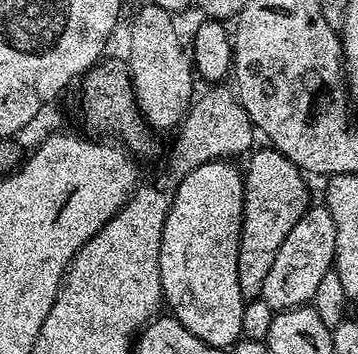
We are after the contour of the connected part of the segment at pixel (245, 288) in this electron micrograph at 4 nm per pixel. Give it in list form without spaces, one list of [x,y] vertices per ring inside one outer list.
[[[265,148],[253,149],[247,155],[248,167],[243,167],[244,175],[244,215],[240,229],[240,247],[238,248],[238,288],[245,300],[260,298],[262,280],[274,265],[274,256],[282,248],[282,240],[290,236],[290,228],[302,220],[308,210],[308,186],[306,175],[299,170],[282,152]]]

